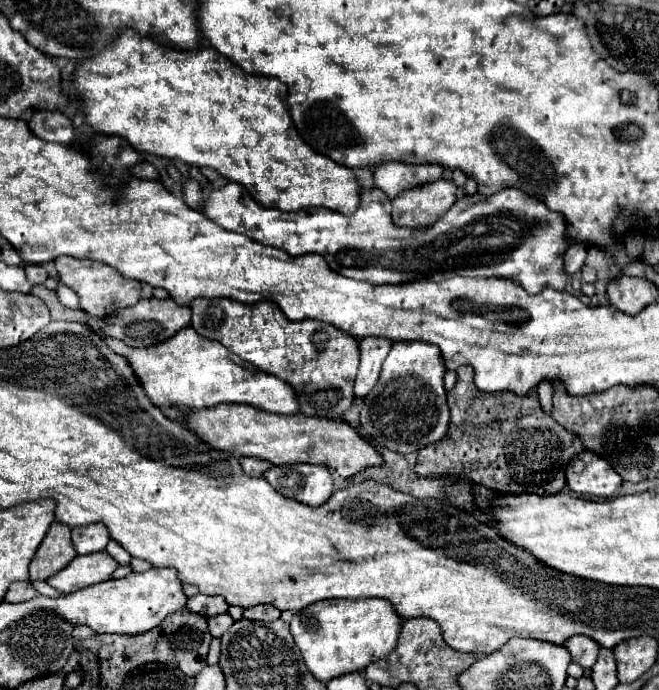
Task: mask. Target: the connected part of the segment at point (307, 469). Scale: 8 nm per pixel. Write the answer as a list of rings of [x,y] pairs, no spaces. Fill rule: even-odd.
[[[275,465],[263,475],[281,495],[309,507],[323,505],[333,493],[333,479],[325,465]]]

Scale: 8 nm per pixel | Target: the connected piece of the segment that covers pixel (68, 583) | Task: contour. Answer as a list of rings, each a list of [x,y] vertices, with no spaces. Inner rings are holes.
[[[107,551],[77,555],[63,571],[59,571],[55,577],[49,577],[47,583],[61,593],[73,593],[87,585],[111,579],[115,569],[117,561]]]

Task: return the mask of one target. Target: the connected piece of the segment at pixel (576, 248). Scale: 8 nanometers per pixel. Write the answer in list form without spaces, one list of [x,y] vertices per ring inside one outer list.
[[[571,245],[565,253],[565,273],[575,275],[583,267],[585,257],[587,257],[587,249],[583,245]]]

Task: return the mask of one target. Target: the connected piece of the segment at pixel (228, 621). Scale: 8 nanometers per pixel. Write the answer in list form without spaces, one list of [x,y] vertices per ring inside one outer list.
[[[223,613],[223,615],[217,615],[217,617],[209,617],[207,625],[209,625],[209,633],[213,637],[221,637],[233,625],[233,619],[231,619],[231,615]]]

